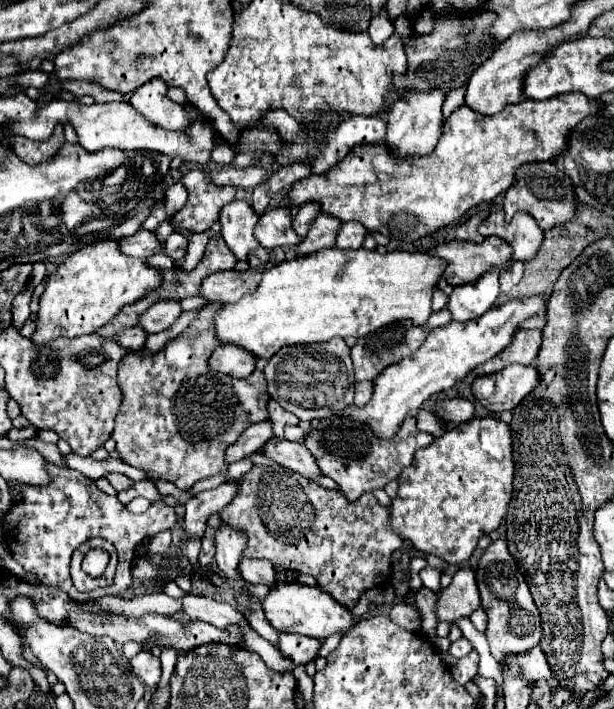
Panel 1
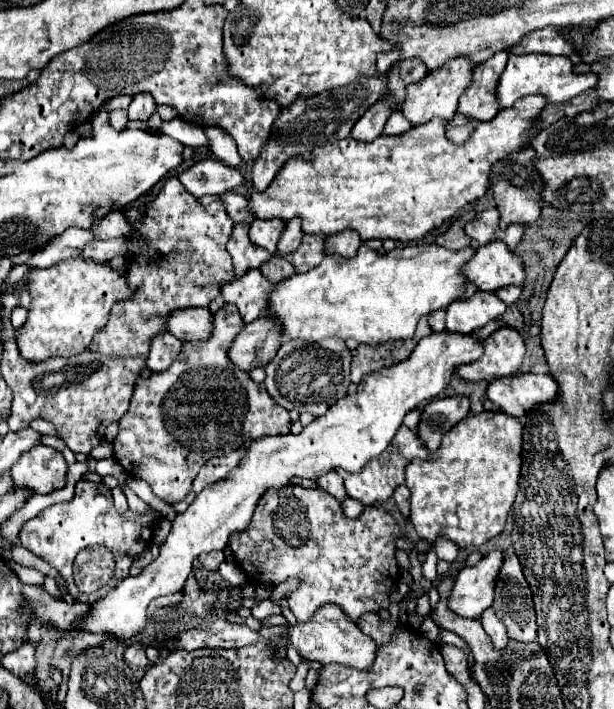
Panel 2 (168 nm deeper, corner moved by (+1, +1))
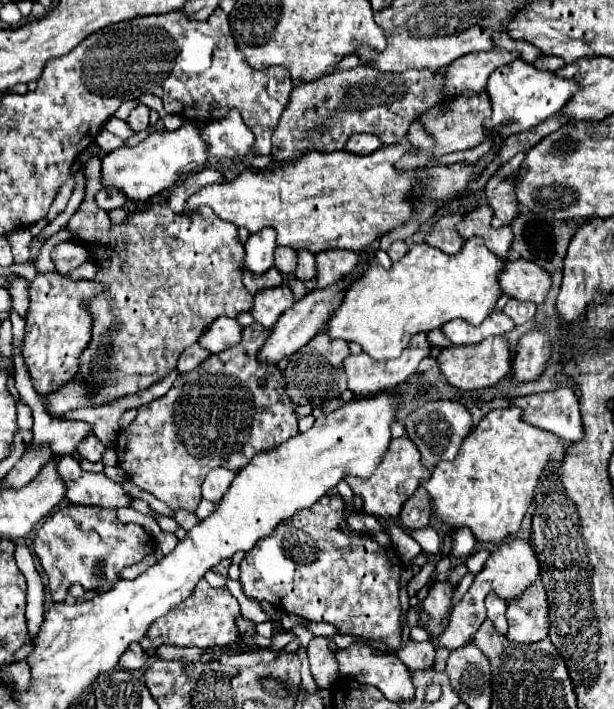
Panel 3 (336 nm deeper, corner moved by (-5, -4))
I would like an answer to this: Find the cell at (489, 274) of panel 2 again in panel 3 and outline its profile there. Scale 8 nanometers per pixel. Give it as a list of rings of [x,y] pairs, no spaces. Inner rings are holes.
[[[514,259],[504,261],[504,269],[498,273],[498,283],[502,293],[512,299],[542,303],[550,289],[550,275],[532,261]]]

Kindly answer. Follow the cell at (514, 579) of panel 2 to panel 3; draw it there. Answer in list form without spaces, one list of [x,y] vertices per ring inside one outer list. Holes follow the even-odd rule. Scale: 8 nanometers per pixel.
[[[542,581],[532,583],[518,599],[508,603],[508,639],[516,643],[536,643],[548,637],[548,603]]]

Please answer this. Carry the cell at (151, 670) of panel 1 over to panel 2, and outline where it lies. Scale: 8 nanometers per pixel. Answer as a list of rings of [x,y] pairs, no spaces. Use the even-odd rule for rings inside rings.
[[[136,642],[136,644],[130,644],[126,650],[124,650],[124,660],[130,664],[130,666],[136,666],[136,668],[146,668],[150,664],[150,660],[146,658],[146,652],[144,652],[144,644]]]

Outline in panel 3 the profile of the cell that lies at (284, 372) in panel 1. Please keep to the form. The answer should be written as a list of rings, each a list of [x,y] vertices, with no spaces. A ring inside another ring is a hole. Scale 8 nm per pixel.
[[[318,333],[314,339],[310,339],[306,347],[290,357],[290,363],[284,369],[286,395],[290,395],[290,401],[296,405],[320,407],[326,401],[340,399],[340,395],[346,391],[346,371],[342,371],[346,355],[350,355],[350,351],[348,343],[342,339],[330,339],[324,333]]]

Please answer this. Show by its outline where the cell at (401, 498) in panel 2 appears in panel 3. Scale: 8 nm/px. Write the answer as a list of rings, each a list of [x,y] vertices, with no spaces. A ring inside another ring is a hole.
[[[418,487],[418,491],[404,503],[398,517],[402,525],[406,525],[408,529],[420,529],[420,527],[428,527],[430,515],[432,515],[430,497],[422,487]]]

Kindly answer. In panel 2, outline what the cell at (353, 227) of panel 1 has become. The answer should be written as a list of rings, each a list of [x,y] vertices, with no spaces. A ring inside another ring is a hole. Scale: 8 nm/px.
[[[348,230],[348,234],[334,234],[332,238],[326,238],[324,254],[350,260],[350,258],[356,256],[356,250],[358,250],[360,244],[362,244],[360,236],[352,234],[352,230]]]

